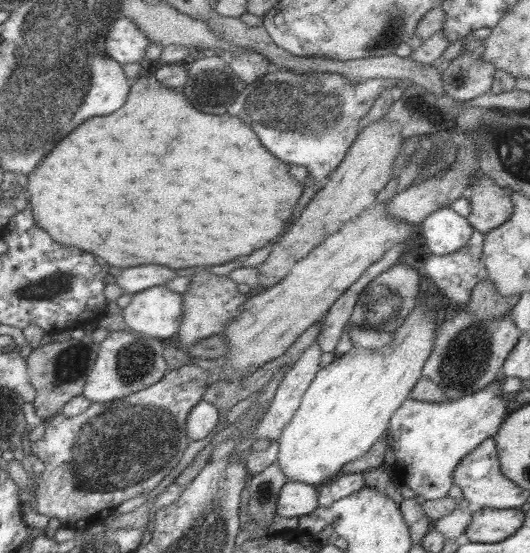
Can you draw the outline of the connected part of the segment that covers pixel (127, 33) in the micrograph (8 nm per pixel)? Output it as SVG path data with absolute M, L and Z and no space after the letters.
M126 16L116 19L106 33L107 35L103 44L105 46L104 52L120 65L140 63L140 60L144 59L144 51L150 47L144 32L132 22L132 18L126 18Z

